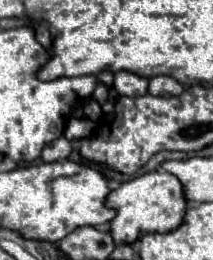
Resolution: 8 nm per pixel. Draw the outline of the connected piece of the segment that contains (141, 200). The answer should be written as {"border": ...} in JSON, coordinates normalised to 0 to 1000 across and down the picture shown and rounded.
{"border":[[[723,654],[610,700],[582,700],[554,731],[516,738],[498,785],[545,808],[545,838],[516,862],[516,892],[535,900],[545,938],[620,938],[648,908],[695,892],[808,892],[854,869],[864,823],[883,808],[883,769],[854,738],[854,700],[779,654]]]}

